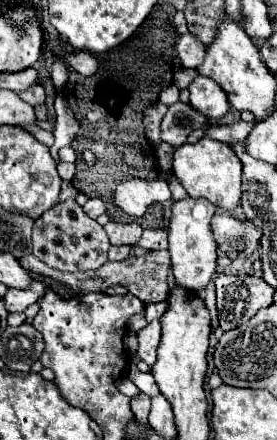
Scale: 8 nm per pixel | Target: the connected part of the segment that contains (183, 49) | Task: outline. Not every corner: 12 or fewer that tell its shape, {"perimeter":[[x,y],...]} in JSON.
{"perimeter":[[182,34],[176,50],[184,68],[204,62],[206,44]]}

